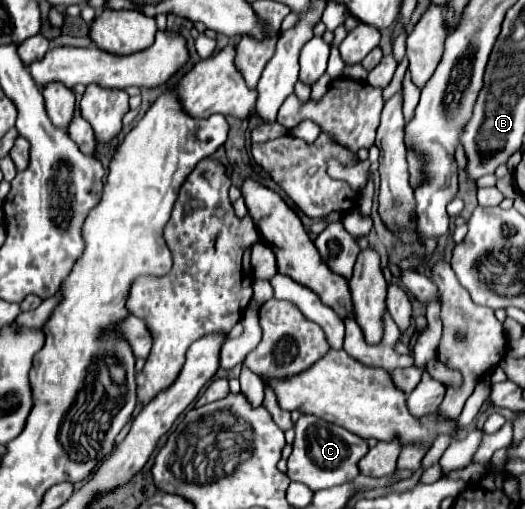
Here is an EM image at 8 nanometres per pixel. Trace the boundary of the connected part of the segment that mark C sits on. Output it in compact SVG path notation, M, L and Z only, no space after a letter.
M300 416L294 424L296 438L292 444L292 454L288 458L288 478L306 484L310 490L318 492L324 488L340 486L352 482L358 474L358 462L368 454L368 442L336 424L322 422L314 416Z

